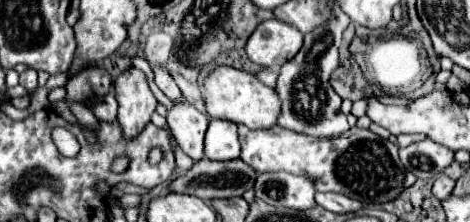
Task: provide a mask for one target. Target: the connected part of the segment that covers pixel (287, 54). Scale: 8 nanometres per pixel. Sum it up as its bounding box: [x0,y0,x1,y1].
[246,21,302,67]

